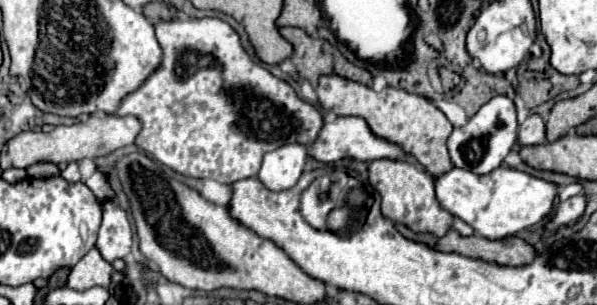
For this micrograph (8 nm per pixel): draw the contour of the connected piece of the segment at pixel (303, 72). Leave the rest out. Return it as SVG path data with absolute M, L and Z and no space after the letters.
M281 27L279 33L293 45L291 61L299 73L299 77L307 79L313 87L317 85L317 79L321 75L341 75L345 79L357 81L361 85L371 87L373 79L367 69L361 69L353 63L349 63L339 49L335 49L325 39L313 39L303 29L297 27Z

